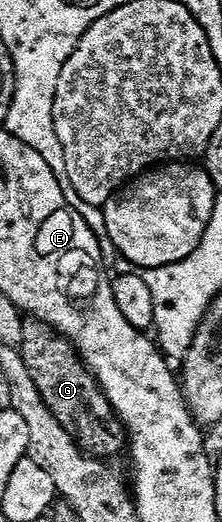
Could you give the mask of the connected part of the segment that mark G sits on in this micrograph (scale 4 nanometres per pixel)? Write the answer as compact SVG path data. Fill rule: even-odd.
M29 320L23 328L19 349L23 364L27 364L27 372L31 372L31 380L35 380L35 388L39 388L39 396L43 396L43 404L51 408L51 416L67 428L84 454L91 458L113 460L109 458L126 453L127 431L120 416L101 391L97 377L68 340L60 337L47 323Z

